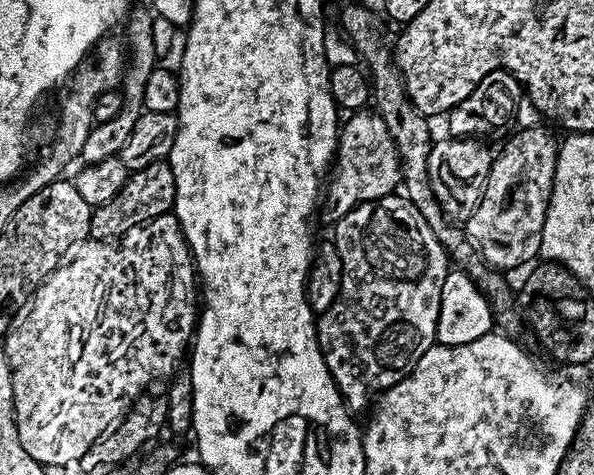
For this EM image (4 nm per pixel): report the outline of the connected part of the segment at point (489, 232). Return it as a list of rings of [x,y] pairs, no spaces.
[[[527,127],[524,131],[519,131],[507,144],[503,147],[503,152],[496,154],[494,156],[491,172],[487,178],[486,185],[483,186],[483,196],[479,198],[479,205],[474,214],[474,216],[465,223],[465,231],[468,236],[473,240],[478,252],[482,255],[484,261],[489,264],[489,266],[496,269],[508,269],[507,267],[519,267],[522,263],[530,264],[531,258],[536,258],[539,255],[539,234],[541,229],[545,225],[545,217],[547,216],[547,206],[551,200],[551,182],[555,176],[555,157],[557,154],[557,139],[554,139],[547,131],[542,131],[539,127]]]

